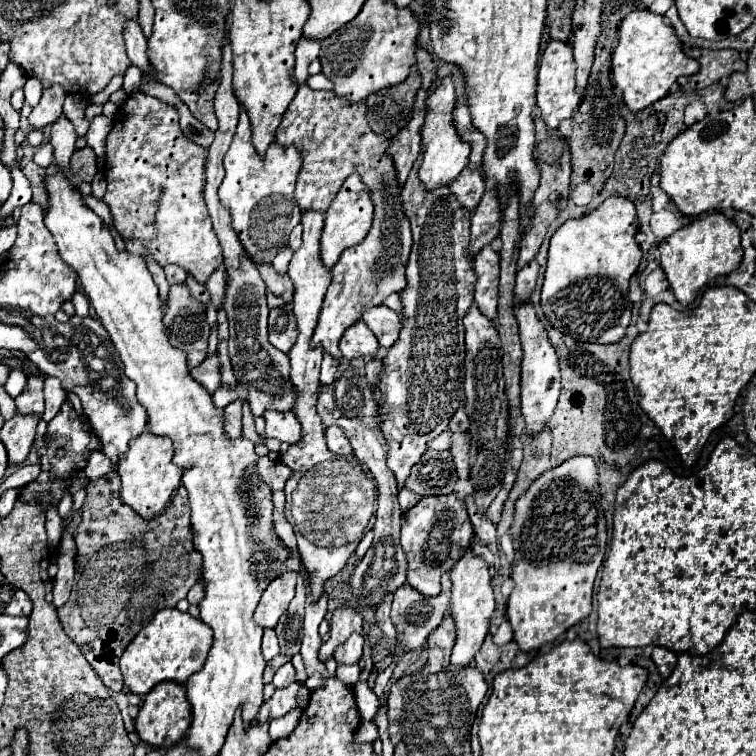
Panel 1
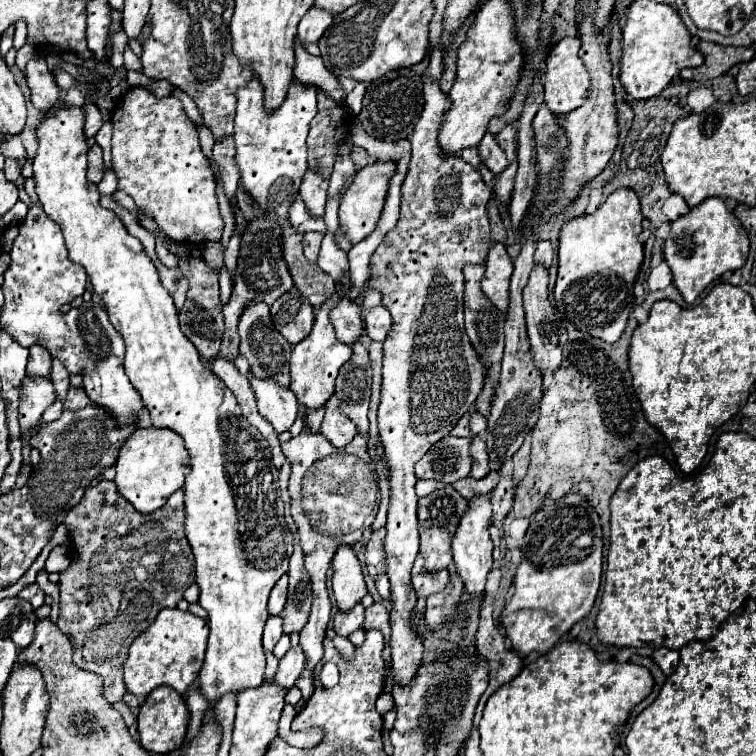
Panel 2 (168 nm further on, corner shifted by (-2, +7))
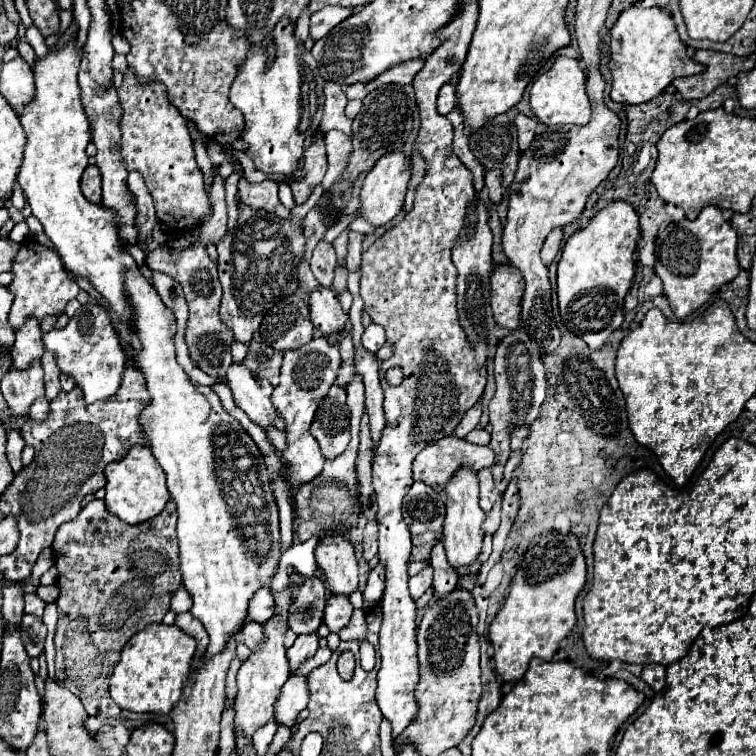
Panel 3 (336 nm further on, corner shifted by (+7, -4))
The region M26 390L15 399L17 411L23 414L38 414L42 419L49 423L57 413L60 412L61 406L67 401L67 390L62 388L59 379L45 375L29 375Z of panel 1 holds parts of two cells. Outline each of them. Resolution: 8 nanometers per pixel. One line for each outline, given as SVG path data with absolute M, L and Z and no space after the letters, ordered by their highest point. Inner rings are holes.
M29 375L26 390L15 399L17 411L23 414L42 415L45 411L43 386L45 375Z
M45 376L43 393L45 398L45 411L41 416L46 423L49 423L60 412L64 402L67 401L67 390L62 388L59 379Z

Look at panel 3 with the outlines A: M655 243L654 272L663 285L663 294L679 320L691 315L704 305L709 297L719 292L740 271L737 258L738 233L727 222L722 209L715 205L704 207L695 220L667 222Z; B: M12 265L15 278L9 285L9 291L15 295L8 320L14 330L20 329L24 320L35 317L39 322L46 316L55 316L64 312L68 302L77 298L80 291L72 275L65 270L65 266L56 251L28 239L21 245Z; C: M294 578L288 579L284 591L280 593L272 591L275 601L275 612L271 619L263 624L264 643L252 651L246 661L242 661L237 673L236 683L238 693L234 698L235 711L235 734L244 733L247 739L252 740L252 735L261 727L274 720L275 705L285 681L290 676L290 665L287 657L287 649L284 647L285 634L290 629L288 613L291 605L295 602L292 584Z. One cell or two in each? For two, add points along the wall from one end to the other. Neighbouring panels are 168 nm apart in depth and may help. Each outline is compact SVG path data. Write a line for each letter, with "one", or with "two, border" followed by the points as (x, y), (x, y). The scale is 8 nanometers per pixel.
A: one
B: one
C: one

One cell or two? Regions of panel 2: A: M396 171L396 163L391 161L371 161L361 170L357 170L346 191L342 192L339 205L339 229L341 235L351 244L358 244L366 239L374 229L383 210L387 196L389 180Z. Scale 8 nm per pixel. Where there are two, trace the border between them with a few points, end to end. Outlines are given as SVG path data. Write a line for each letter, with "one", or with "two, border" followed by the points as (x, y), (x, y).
A: one

